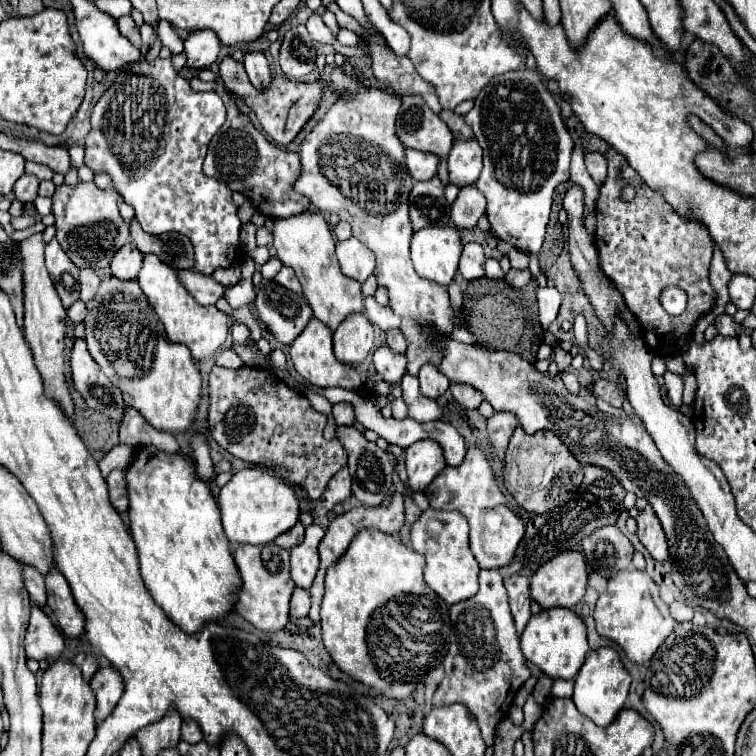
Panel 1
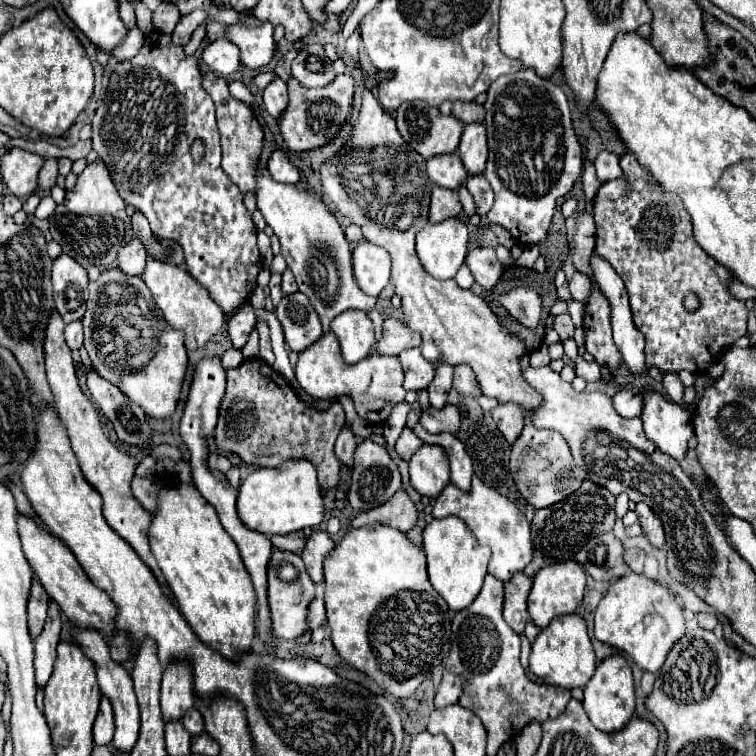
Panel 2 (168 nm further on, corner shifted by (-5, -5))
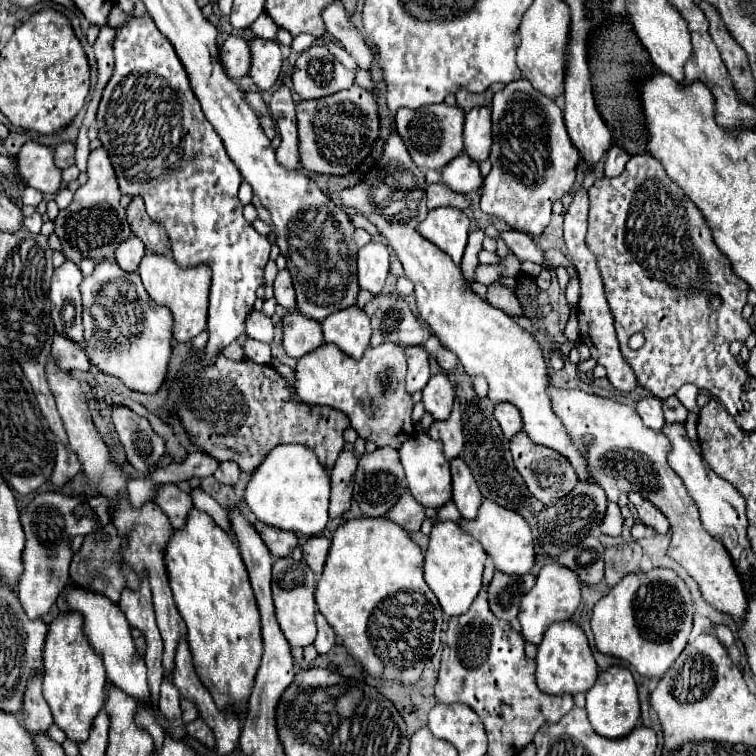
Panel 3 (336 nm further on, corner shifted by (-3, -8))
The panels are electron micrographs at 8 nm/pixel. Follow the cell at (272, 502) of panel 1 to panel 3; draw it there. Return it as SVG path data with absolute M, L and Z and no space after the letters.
M278 445L254 471L244 491L244 499L256 519L266 525L302 535L318 535L328 523L330 477L328 471L318 463L314 451L308 447Z

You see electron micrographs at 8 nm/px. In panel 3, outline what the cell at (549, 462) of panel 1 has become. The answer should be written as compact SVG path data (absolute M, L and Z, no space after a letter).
M520 431L518 435L514 435L514 439L510 441L510 451L512 451L512 457L514 457L514 465L516 465L518 473L524 477L530 493L536 499L540 499L544 505L552 505L558 497L568 495L576 487L578 475L574 473L574 469L568 463L568 459L562 457L560 453L556 453L554 449L548 449L548 447L532 443L528 439L526 431Z

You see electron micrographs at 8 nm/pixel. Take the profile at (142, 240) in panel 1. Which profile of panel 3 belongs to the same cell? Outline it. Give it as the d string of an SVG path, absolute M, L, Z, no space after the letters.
M132 197L130 205L126 209L126 215L128 215L128 223L132 227L132 233L138 239L142 239L148 253L160 253L160 255L170 253L170 239L168 239L166 231L162 231L162 227L146 215L142 197Z

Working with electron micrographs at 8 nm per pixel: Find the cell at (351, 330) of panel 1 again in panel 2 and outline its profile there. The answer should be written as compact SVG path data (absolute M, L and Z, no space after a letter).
M342 312L332 320L330 328L338 338L342 356L348 364L356 364L368 356L374 344L374 324L366 312Z

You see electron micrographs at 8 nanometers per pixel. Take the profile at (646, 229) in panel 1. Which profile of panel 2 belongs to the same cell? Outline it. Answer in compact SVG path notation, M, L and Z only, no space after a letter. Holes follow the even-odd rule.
M624 154L620 166L632 192L598 190L594 198L594 250L612 264L626 284L634 324L646 338L648 368L654 366L674 374L680 370L704 372L728 344L746 334L744 302L728 294L730 270L708 256L694 240L692 222L682 200L676 194L664 194L652 184L650 174L640 168L634 154ZM688 294L700 300L692 312L684 308ZM708 348L716 348L716 356Z

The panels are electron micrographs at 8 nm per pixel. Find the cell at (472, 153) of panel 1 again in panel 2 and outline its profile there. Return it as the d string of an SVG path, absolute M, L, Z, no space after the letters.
M482 124L464 126L458 144L458 156L470 176L484 172L486 158L488 158L488 144L486 144L486 130Z

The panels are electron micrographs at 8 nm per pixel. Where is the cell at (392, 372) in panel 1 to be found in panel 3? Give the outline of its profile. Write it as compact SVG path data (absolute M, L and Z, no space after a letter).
M406 347L408 357L408 373L406 373L406 391L416 393L422 391L430 379L428 353L422 347Z

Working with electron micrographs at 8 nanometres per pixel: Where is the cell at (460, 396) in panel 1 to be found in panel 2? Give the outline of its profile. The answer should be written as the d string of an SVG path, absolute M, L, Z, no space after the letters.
M456 366L454 368L454 388L462 394L462 396L472 396L472 398L480 398L480 386L476 384L476 378L472 376L472 370L468 366Z

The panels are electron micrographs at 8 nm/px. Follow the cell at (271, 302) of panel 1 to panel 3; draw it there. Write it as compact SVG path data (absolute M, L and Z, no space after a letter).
M298 311L288 313L282 319L282 325L284 325L284 349L294 359L304 357L306 353L314 351L324 343L320 323L314 319L302 317Z

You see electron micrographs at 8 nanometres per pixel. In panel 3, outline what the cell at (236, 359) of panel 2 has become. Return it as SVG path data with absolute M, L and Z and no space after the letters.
M234 341L232 345L228 345L224 351L222 351L222 355L226 355L226 359L232 359L232 361L242 361L246 355L244 355L244 347L238 343L238 341Z

